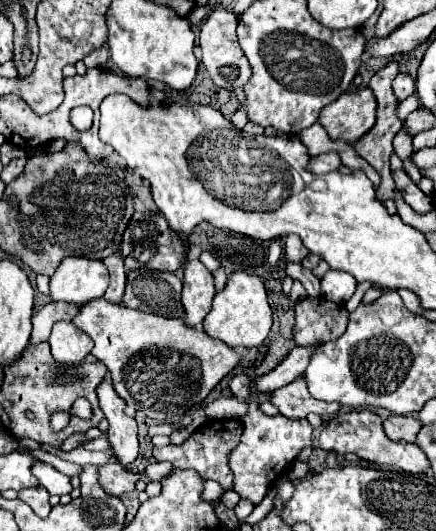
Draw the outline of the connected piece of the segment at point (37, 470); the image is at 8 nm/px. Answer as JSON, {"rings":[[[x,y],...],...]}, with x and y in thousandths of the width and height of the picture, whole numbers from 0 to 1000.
{"rings":[[[78,863],[78,881],[73,881],[73,893],[92,904],[92,911],[115,927],[115,930],[156,930],[165,927],[165,911],[161,911],[161,896],[133,889],[119,874],[110,870],[96,870],[87,863]]]}

